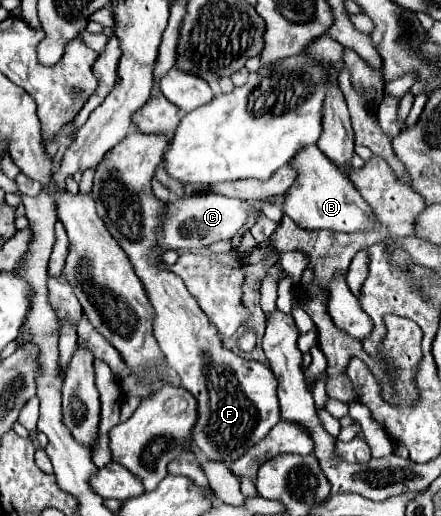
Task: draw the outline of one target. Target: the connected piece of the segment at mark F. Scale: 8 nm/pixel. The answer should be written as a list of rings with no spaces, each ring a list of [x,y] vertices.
[[[130,131],[96,167],[92,197],[98,215],[128,255],[146,289],[150,305],[154,307],[154,337],[166,363],[180,375],[182,385],[198,399],[200,415],[194,427],[194,445],[200,447],[206,459],[236,461],[280,421],[280,405],[276,399],[278,379],[264,363],[246,361],[226,349],[218,331],[208,321],[208,315],[200,309],[192,293],[188,293],[184,281],[160,267],[164,249],[158,239],[168,203],[154,195],[150,181],[160,165],[158,151],[164,149],[166,139]]]

